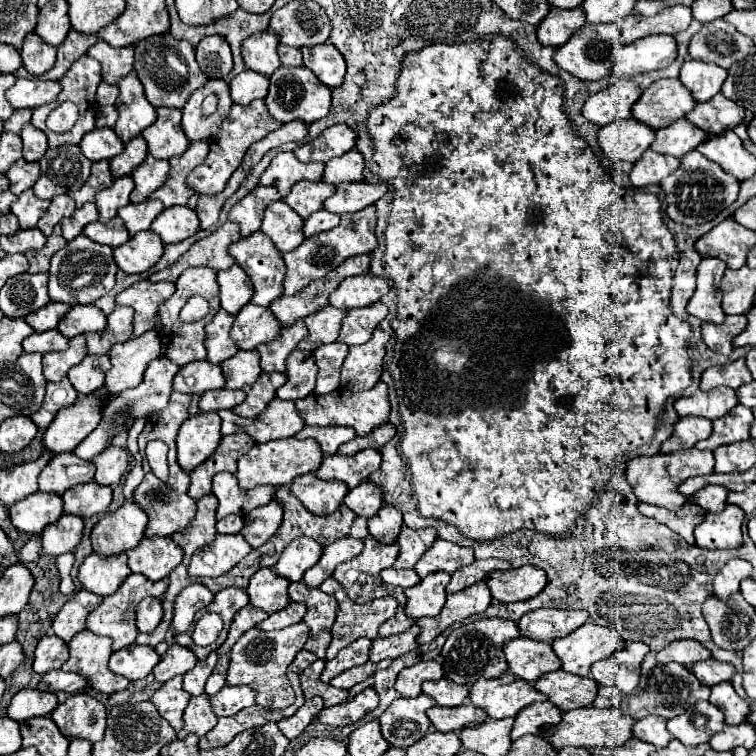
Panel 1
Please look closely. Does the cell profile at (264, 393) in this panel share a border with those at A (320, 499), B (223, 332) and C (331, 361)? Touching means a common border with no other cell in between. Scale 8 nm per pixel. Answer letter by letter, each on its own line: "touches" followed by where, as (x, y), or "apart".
A: apart
B: apart
C: apart

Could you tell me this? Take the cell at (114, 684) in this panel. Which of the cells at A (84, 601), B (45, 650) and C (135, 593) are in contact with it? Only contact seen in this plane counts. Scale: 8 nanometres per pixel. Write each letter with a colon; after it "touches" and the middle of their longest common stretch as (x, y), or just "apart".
A: touches (75, 634)
B: touches (68, 655)
C: touches (102, 635)

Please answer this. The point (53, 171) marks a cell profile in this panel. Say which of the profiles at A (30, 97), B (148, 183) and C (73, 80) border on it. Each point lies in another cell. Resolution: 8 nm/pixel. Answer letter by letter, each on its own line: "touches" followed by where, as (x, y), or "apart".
A: apart
B: apart
C: touches (63, 144)

